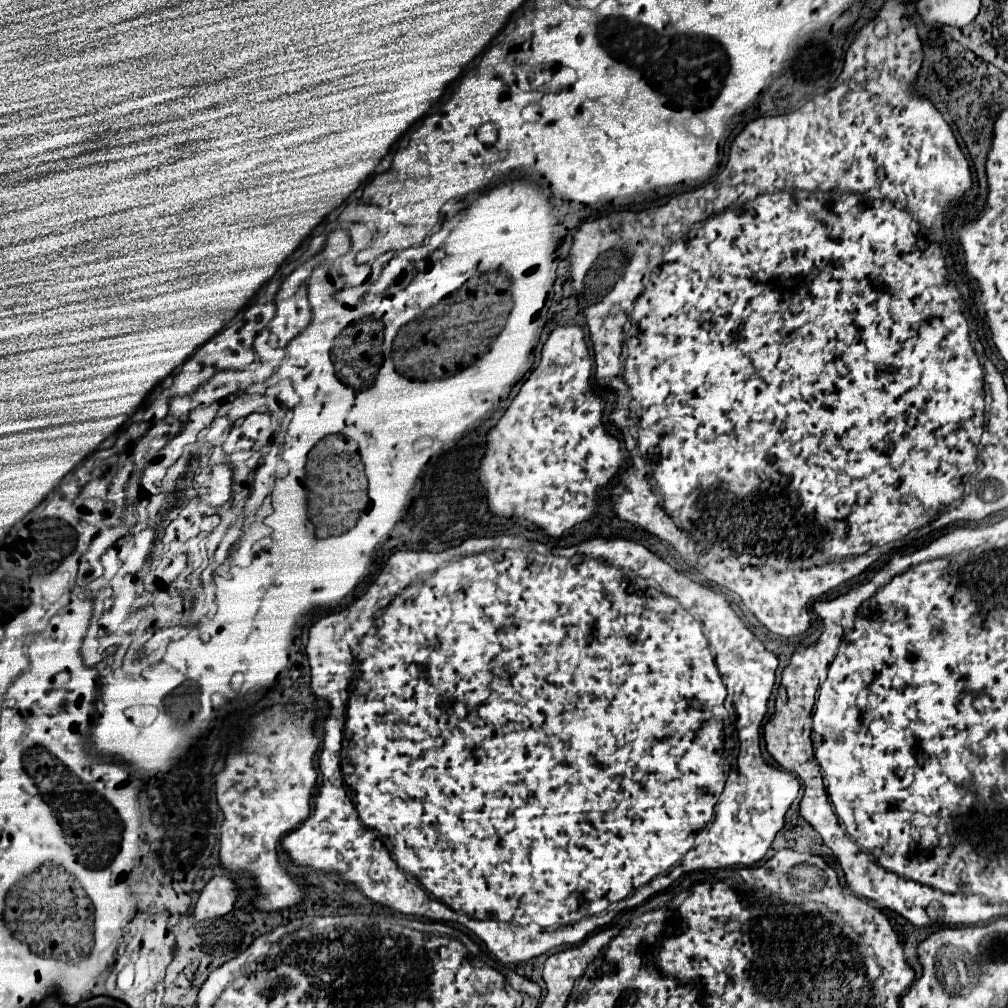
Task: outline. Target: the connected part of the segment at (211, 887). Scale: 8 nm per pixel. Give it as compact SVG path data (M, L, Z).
M215 876L201 890L191 914L195 920L216 920L233 908L235 900L237 890L233 880L227 876Z

